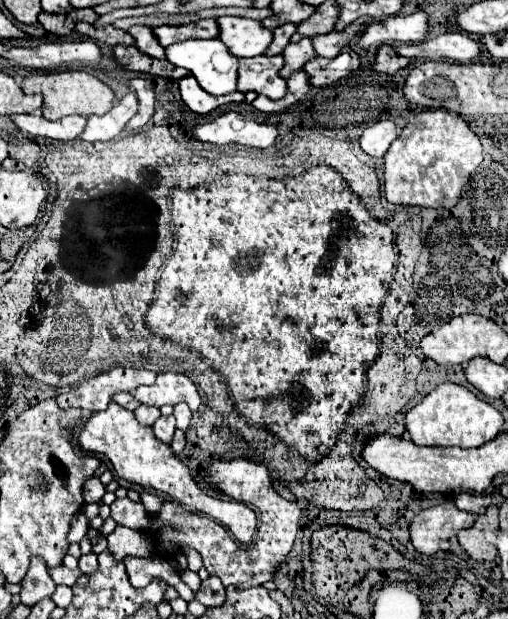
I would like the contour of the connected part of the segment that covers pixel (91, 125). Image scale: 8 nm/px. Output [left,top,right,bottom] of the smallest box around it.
[81,93,139,143]

